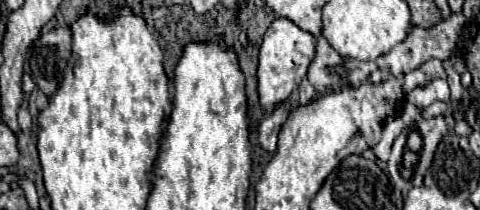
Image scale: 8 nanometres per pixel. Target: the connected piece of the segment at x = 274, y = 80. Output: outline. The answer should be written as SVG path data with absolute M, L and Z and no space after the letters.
M275 18L271 22L271 26L267 28L265 36L263 36L263 44L259 50L259 70L257 70L257 78L259 78L259 100L263 110L271 110L279 104L283 104L289 96L291 90L297 88L297 80L299 84L307 74L307 68L315 56L315 44L317 38L301 28L297 28L297 24L293 24L291 20L285 18Z

